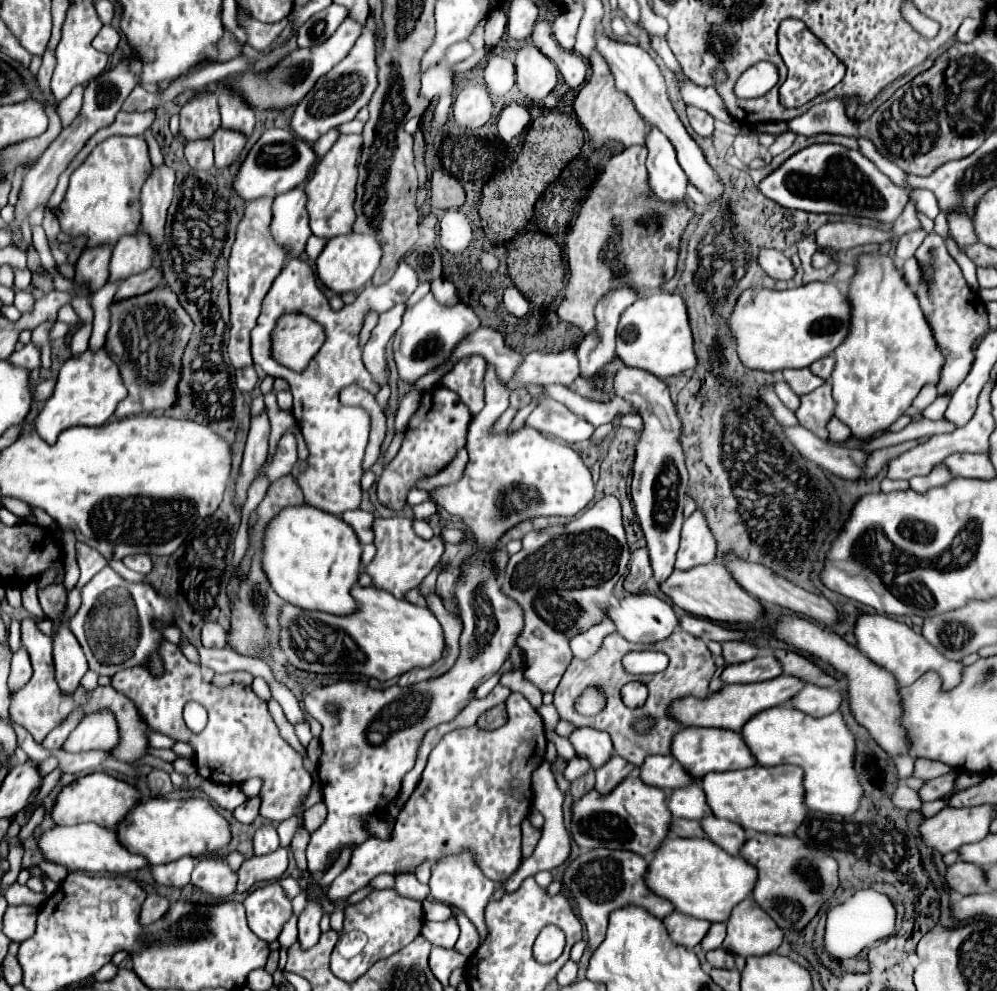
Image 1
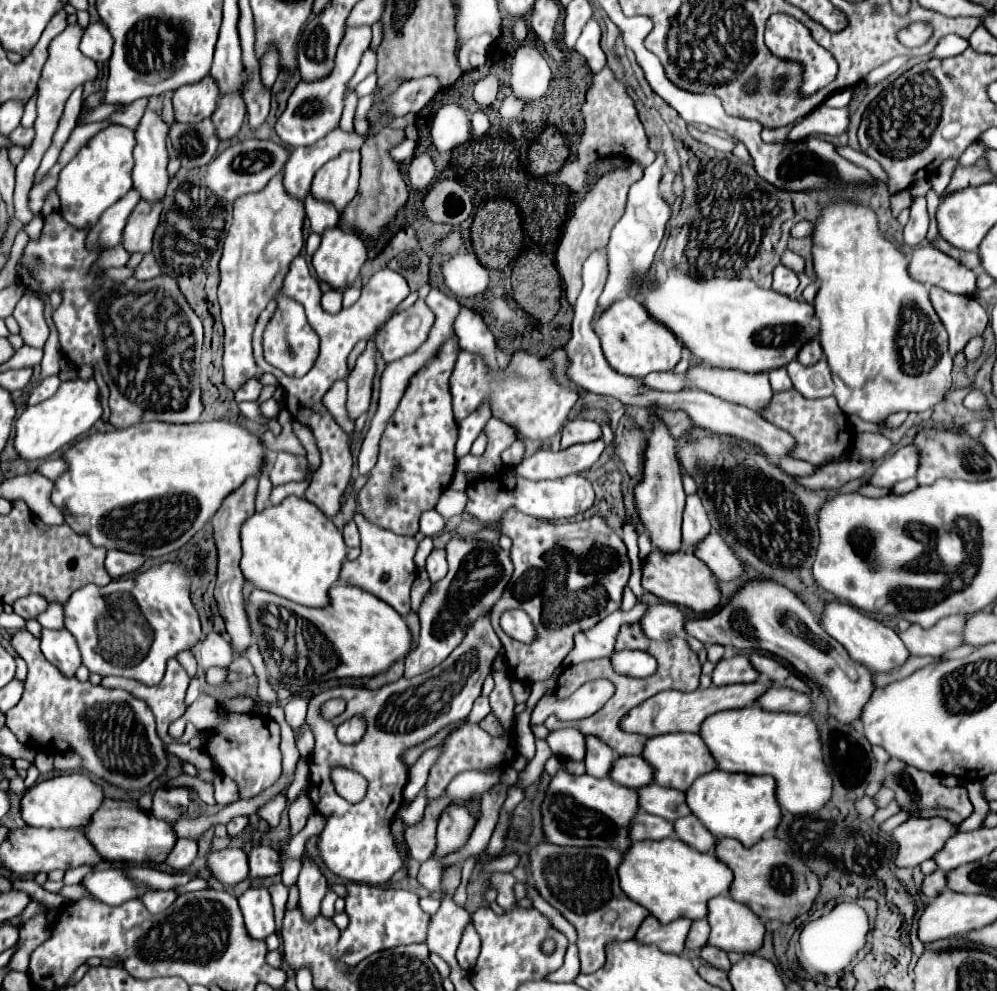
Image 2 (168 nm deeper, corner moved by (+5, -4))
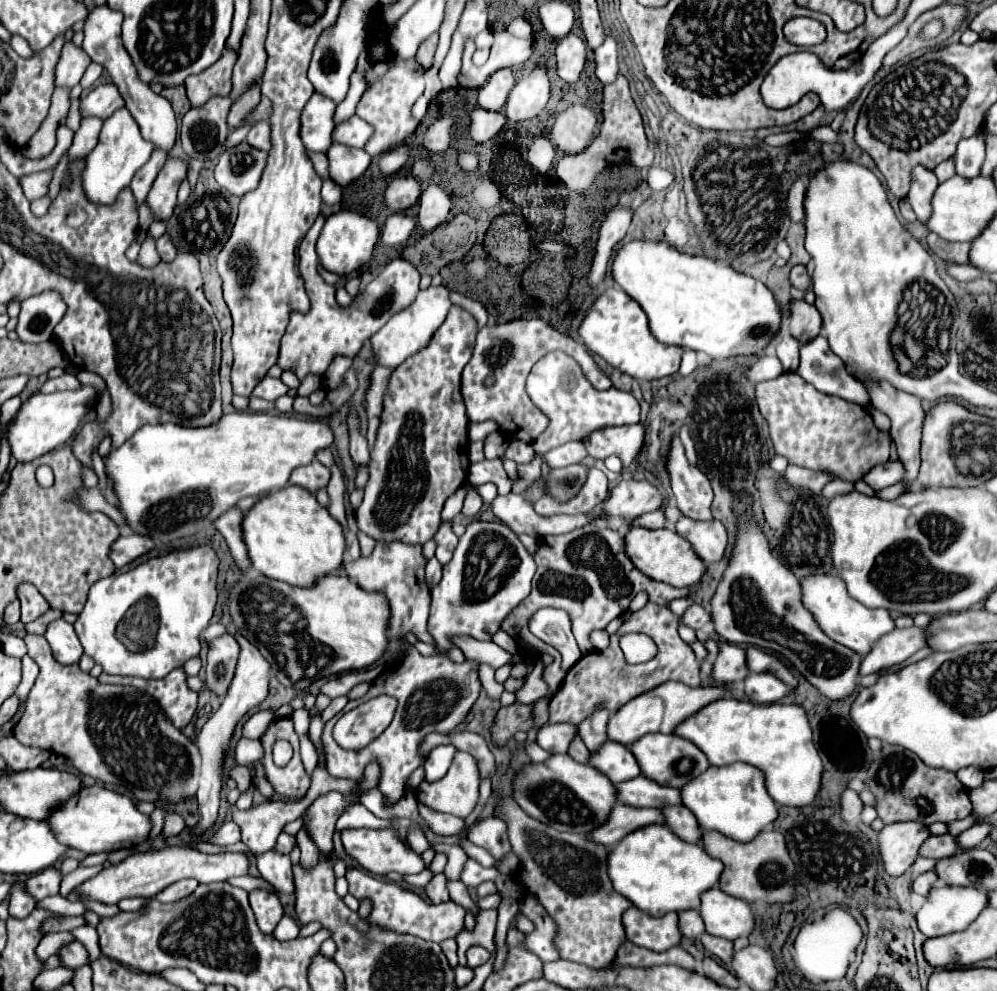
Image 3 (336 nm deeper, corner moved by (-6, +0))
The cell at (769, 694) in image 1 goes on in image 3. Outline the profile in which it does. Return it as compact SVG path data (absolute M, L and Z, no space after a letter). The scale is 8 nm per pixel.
M675 681L663 683L657 689L641 693L635 699L621 705L607 721L607 737L611 741L623 743L623 745L631 745L631 741L637 741L639 737L643 737L647 733L673 733L673 729L675 729L675 725L679 725L679 721L687 719L689 715L697 713L697 709L701 709L703 705L717 701L721 697L725 697L723 689L689 687L689 685L675 683Z

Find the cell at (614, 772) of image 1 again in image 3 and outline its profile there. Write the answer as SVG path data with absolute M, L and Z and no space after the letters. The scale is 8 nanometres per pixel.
M599 707L595 713L591 713L589 717L585 717L579 725L577 731L581 735L581 739L585 741L587 749L599 749L599 745L603 741L607 741L607 733L605 733L605 725L609 719L609 711L605 707Z

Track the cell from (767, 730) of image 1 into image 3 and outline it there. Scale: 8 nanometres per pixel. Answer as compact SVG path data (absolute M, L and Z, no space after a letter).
M723 697L705 705L703 709L687 717L685 721L681 721L675 727L675 735L697 745L705 753L705 757L711 761L711 765L721 767L721 765L731 765L735 761L743 761L757 767L765 777L765 783L767 783L765 787L769 797L777 805L803 807L803 805L809 805L811 797L815 797L815 793L819 791L819 777L823 773L823 765L817 753L817 747L811 741L811 727L801 705L781 705L781 703L755 705L751 701Z

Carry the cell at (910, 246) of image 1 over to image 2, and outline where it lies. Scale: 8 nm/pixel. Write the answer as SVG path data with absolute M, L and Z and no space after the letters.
M918 197L914 199L910 207L910 221L904 227L904 243L910 247L920 245L926 239L928 231L928 211L926 211L926 199Z

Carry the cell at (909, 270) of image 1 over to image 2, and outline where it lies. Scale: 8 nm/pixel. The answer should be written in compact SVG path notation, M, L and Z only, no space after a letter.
M920 245L912 251L908 271L914 281L928 287L938 285L950 293L972 295L976 289L976 273L932 245Z

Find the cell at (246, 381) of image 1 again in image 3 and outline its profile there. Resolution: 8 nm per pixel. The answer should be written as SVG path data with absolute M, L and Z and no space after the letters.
M265 377L255 389L253 389L253 397L261 397L267 401L275 401L277 397L285 395L289 391L289 387L281 381L281 379L273 379L273 377Z

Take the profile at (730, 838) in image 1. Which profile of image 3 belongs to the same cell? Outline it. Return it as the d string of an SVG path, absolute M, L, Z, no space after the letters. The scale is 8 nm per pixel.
M667 805L661 809L665 825L683 841L687 843L699 843L701 841L701 829L695 821L695 815L683 807L683 805Z

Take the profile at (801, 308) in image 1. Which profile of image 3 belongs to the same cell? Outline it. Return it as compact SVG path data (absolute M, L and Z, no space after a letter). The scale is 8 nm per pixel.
M637 239L625 243L611 265L613 281L641 305L649 319L651 335L665 345L679 345L683 349L701 351L711 359L727 359L735 355L761 353L781 325L781 311L773 293L757 279L733 271L729 265L719 265L717 261L701 255L689 255L675 249L663 241Z

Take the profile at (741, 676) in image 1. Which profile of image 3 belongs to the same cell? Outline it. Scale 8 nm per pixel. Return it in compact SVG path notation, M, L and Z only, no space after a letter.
M719 641L719 655L713 663L711 677L719 683L733 683L747 677L749 669L745 663L745 649L727 641Z

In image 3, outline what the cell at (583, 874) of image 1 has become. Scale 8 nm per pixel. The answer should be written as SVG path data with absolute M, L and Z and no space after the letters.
M501 797L495 803L493 815L507 823L507 837L509 837L511 849L521 861L521 871L517 873L519 885L525 889L527 895L537 897L537 901L545 907L545 911L557 925L557 935L553 943L559 951L559 957L589 965L593 969L607 967L613 961L619 945L625 941L621 915L623 915L623 909L631 907L631 903L625 897L615 893L607 877L607 849L603 849L601 845L591 845L591 841L587 841L587 837L583 835L561 833L551 829L549 825L543 825L541 821L529 817L511 797Z

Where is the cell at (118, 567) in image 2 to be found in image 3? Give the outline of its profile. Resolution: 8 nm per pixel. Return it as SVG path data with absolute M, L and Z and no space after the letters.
M121 535L113 545L111 545L111 561L115 567L123 567L127 563L131 563L133 559L137 559L139 555L147 553L149 549L153 549L155 543L151 537L145 537L145 535Z

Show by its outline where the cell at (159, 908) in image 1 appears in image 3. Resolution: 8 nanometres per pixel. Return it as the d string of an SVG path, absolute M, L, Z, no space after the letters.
M183 879L183 881L177 881L173 885L169 885L167 889L163 889L161 893L157 893L155 897L161 901L161 903L173 903L173 901L179 901L187 895L191 895L195 889L197 889L197 881L195 879Z

